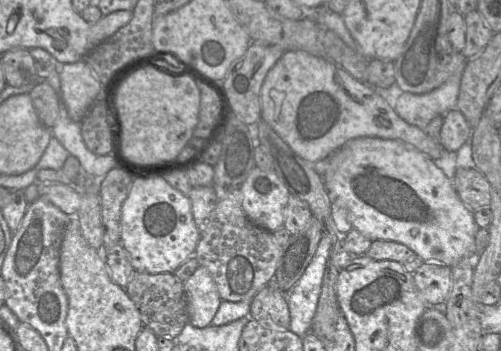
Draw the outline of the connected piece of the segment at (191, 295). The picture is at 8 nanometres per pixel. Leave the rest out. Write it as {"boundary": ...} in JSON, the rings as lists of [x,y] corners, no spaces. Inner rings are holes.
{"boundary":[[[200,265],[184,282],[189,323],[197,328],[211,326],[222,299],[206,267]]]}

